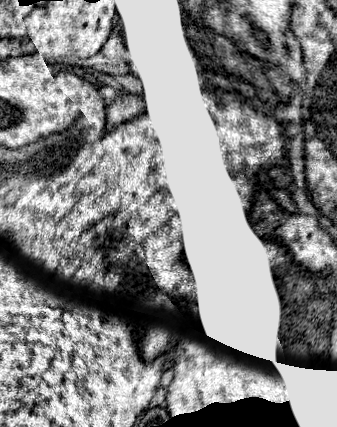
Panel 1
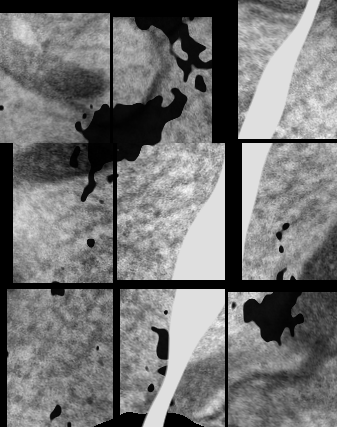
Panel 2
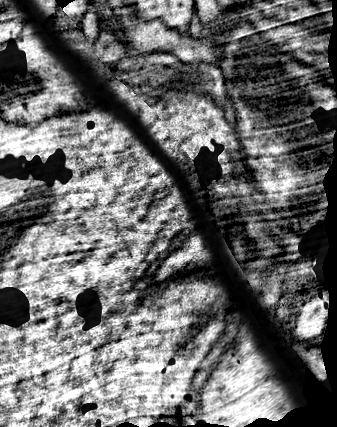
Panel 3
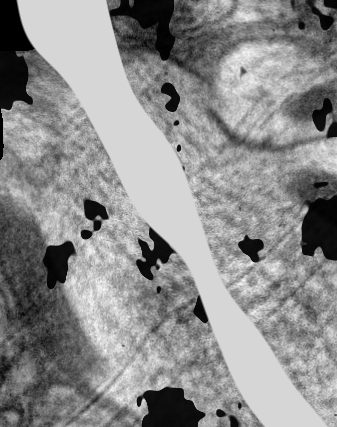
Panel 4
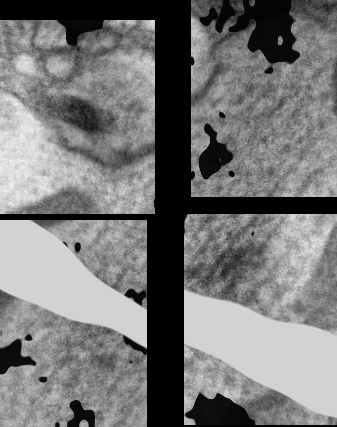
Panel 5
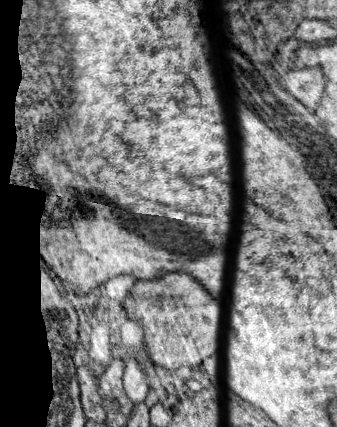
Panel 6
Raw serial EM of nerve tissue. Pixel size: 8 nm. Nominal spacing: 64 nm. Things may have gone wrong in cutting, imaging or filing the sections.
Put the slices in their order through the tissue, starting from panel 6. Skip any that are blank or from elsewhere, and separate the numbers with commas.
6, 2, 4, 5, 3, 1

